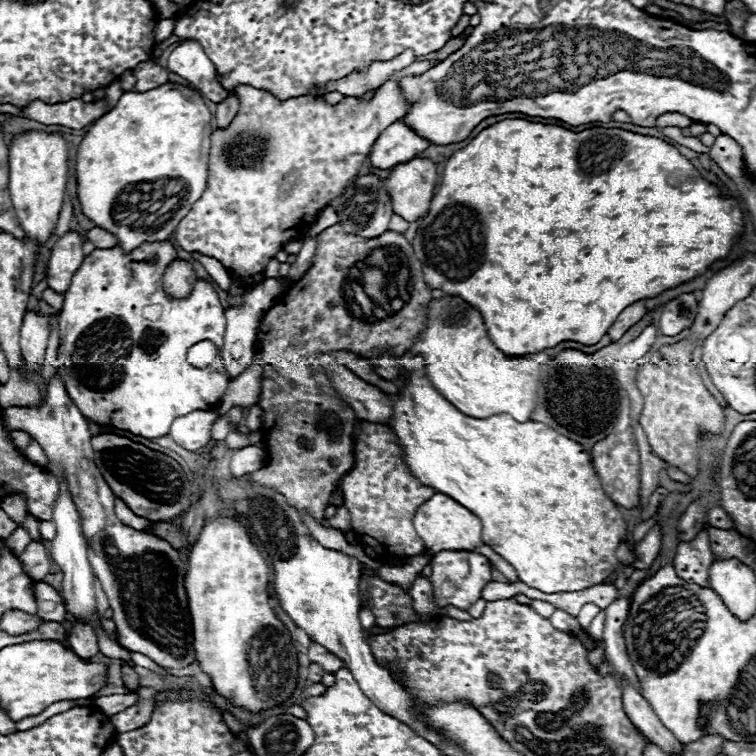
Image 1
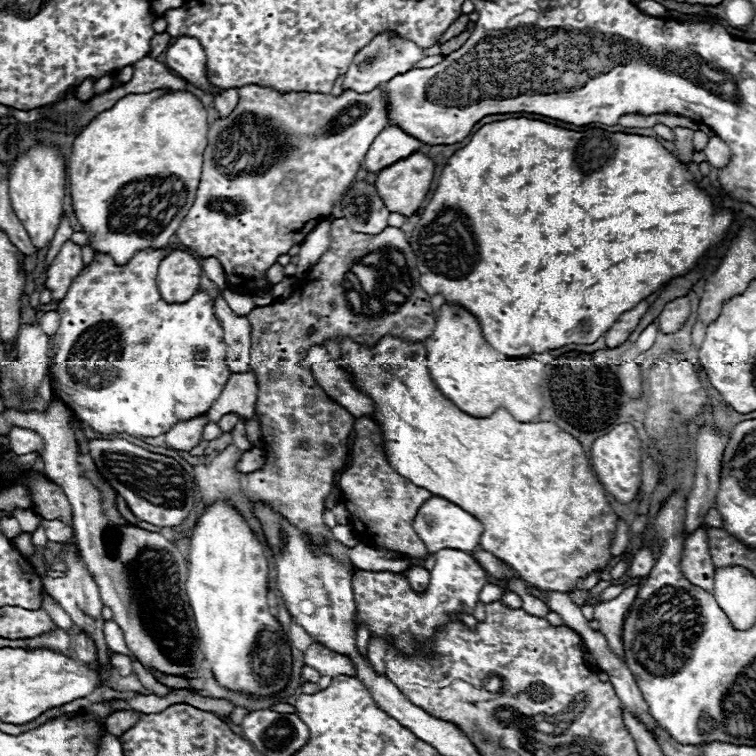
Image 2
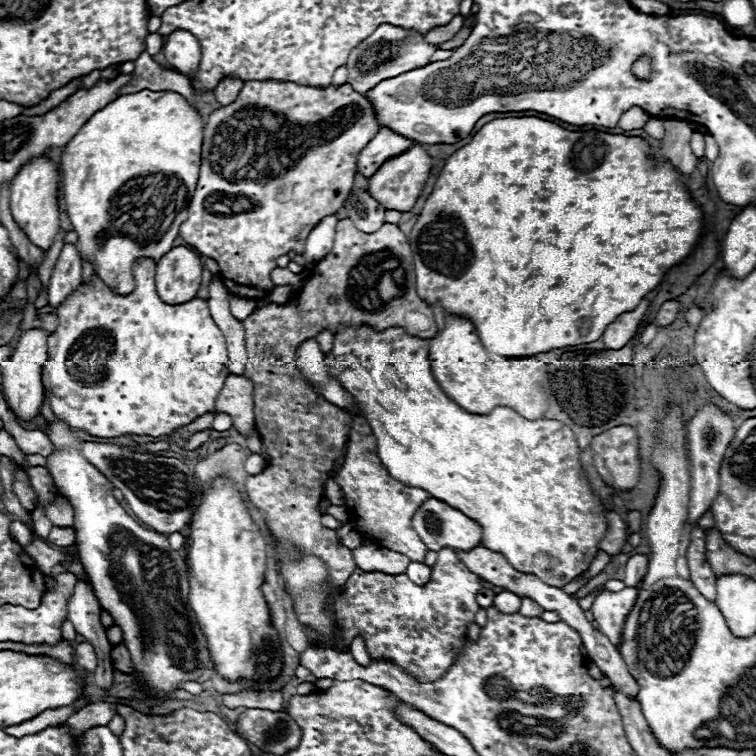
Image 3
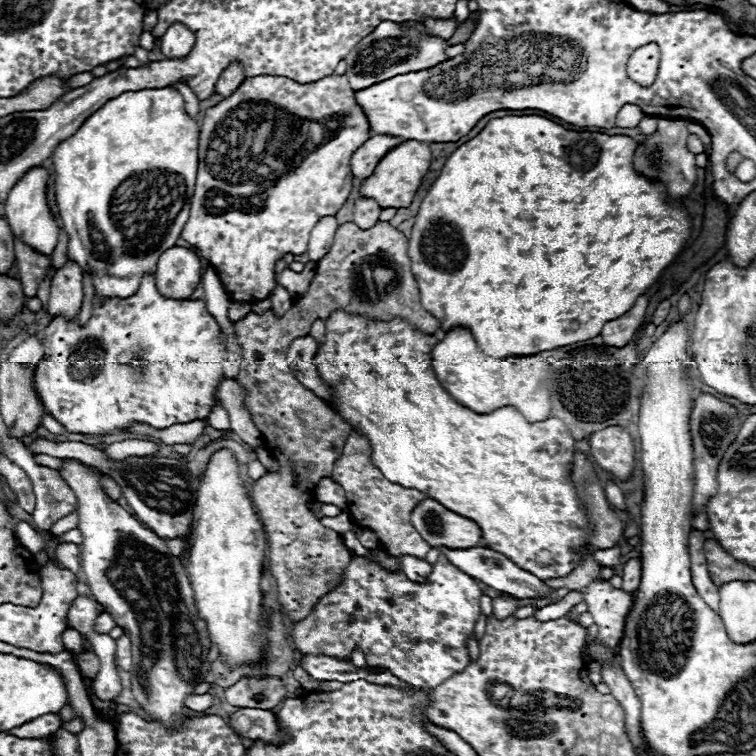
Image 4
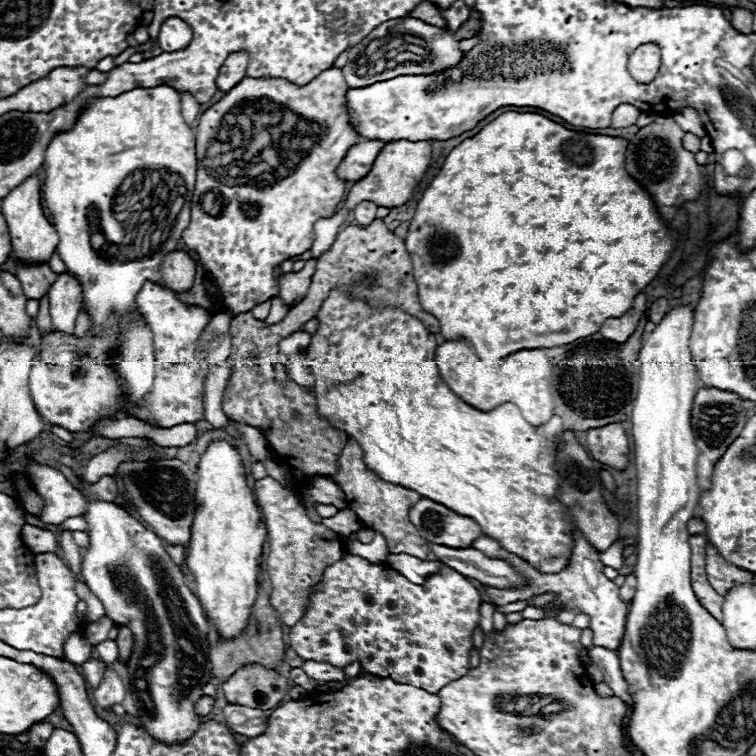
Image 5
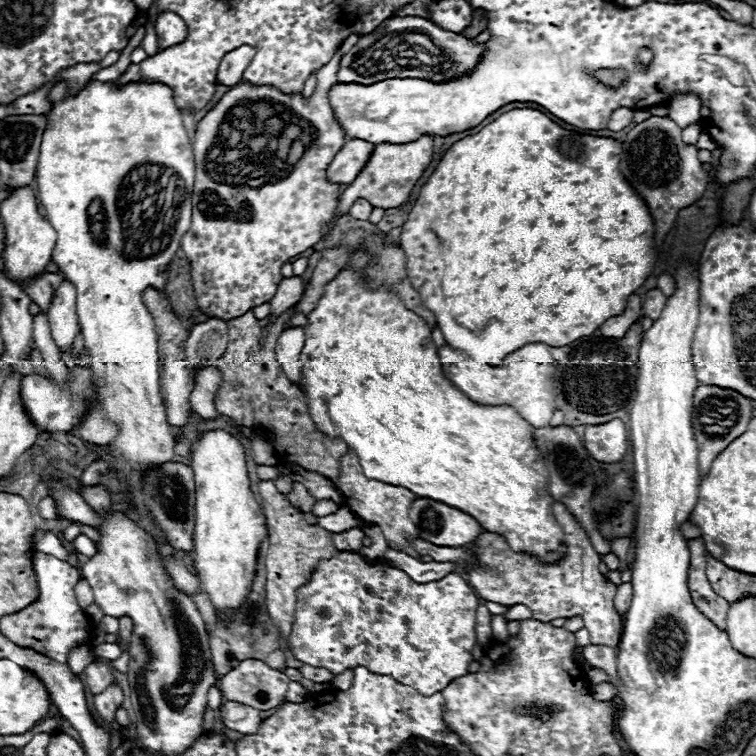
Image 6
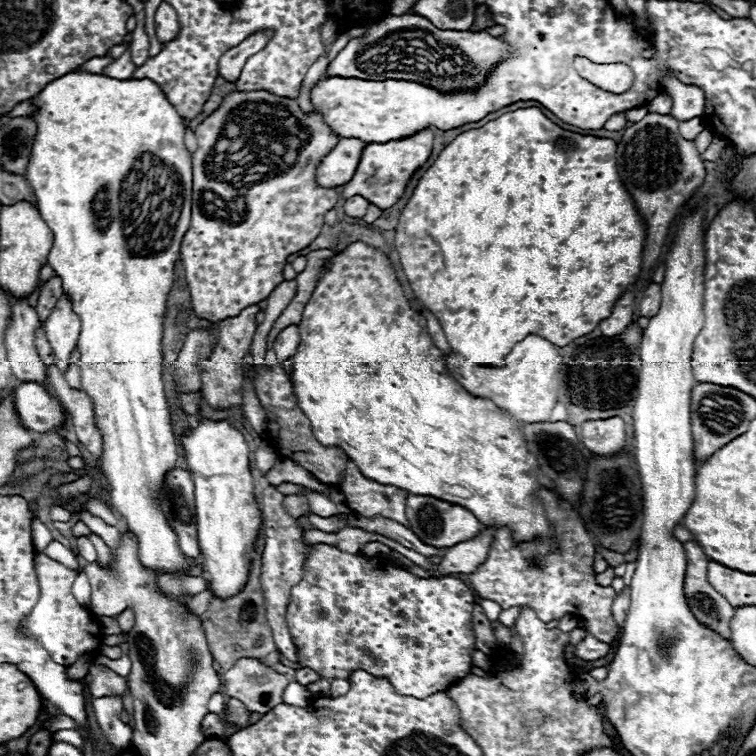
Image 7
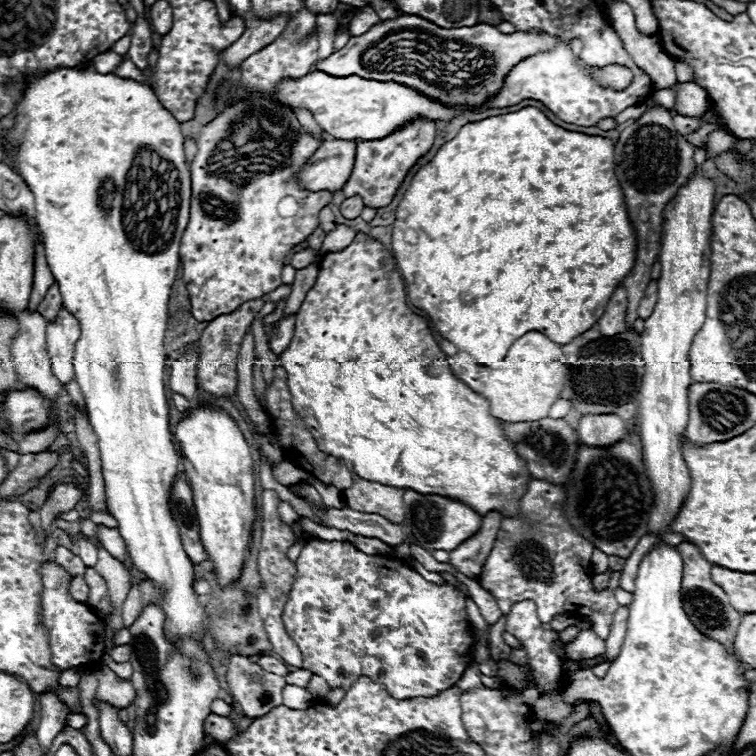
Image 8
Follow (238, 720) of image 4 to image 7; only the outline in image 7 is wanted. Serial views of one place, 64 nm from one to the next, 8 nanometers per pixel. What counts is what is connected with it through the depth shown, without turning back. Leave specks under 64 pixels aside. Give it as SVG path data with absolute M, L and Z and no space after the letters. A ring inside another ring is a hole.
M226 698L226 712L224 712L224 720L230 724L240 724L242 728L246 726L248 722L248 716L250 712L246 710L246 706L242 706L242 702L238 702L236 698Z

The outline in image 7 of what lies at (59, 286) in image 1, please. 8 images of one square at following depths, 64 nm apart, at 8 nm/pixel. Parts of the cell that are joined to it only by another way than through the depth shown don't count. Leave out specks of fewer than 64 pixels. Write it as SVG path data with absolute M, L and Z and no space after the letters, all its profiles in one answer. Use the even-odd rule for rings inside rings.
M62 296L58 300L56 308L44 322L44 330L46 330L46 340L52 348L52 356L58 364L60 372L66 374L68 360L70 360L74 346L78 342L78 336L80 336L80 320L72 312L72 306L66 296Z

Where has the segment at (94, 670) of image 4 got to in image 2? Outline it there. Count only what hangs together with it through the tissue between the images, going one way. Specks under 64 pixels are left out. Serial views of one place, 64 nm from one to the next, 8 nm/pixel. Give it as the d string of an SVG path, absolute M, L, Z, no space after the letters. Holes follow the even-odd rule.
M78 632L74 634L74 642L72 642L72 648L76 652L76 658L84 664L92 664L96 660L96 644L94 640L84 634L84 632Z

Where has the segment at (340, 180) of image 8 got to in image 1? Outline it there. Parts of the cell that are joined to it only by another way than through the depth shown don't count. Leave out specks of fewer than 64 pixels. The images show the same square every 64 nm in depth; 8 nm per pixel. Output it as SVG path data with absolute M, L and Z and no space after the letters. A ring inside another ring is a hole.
M402 122L390 124L374 142L370 150L370 164L380 170L388 170L400 162L408 162L418 152L430 146L428 140L420 138Z

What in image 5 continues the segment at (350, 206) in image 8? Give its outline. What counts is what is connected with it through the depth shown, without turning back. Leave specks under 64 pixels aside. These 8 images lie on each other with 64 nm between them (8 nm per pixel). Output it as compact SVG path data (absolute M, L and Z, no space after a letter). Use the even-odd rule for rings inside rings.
M360 202L356 208L354 208L354 218L362 224L362 226L368 226L374 218L376 218L376 204L374 202Z

